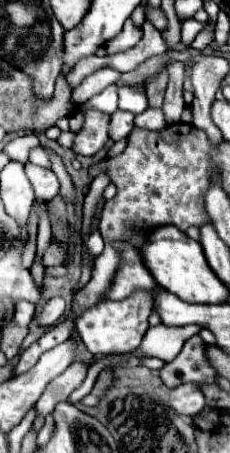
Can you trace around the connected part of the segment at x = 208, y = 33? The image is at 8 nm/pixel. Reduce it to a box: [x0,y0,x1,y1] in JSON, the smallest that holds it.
[191,22,214,50]

